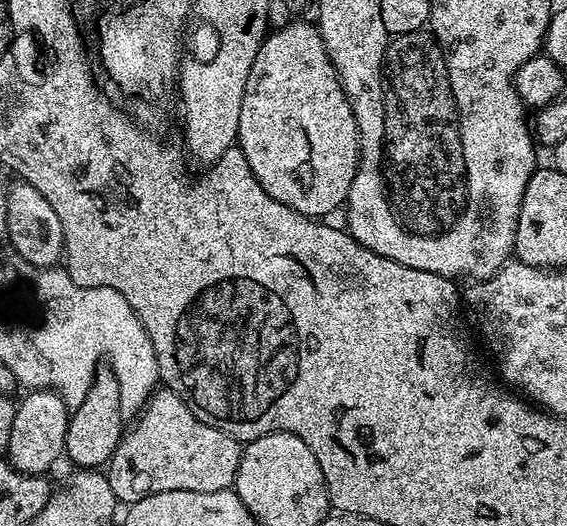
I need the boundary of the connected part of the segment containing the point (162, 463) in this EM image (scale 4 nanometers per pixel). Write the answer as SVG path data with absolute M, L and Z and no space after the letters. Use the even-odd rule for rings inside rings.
M168 389L156 392L136 416L133 428L121 435L119 445L107 464L111 493L115 493L118 504L132 505L151 497L155 493L186 491L187 493L215 493L230 490L236 484L237 470L243 450L242 444L223 433L217 427L207 425L187 409L182 399Z

